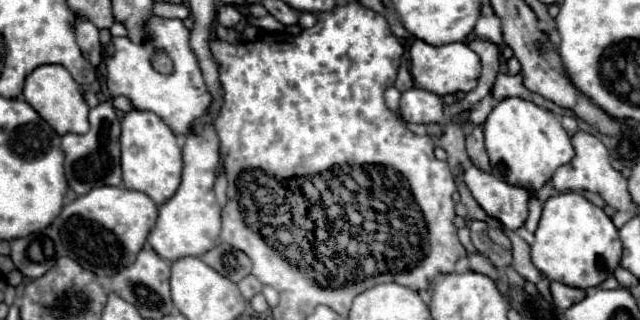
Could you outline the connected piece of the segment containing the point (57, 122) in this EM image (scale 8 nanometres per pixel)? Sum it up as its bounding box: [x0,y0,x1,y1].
[23,65,89,135]

